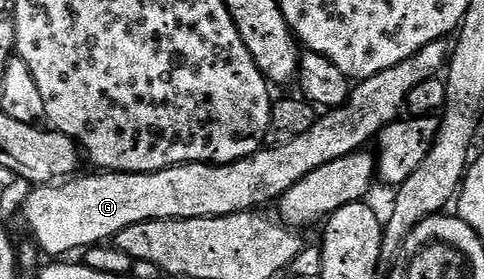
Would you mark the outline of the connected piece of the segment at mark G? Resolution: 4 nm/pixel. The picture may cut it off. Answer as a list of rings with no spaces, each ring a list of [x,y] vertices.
[[[445,40],[428,43],[415,57],[396,63],[396,67],[388,67],[388,71],[380,71],[371,77],[361,78],[351,88],[350,98],[339,109],[323,112],[315,120],[304,135],[296,135],[288,141],[274,143],[274,146],[263,147],[257,153],[248,155],[239,161],[227,165],[199,163],[196,165],[177,165],[155,173],[111,173],[109,171],[90,171],[87,177],[75,175],[61,183],[39,185],[29,190],[26,202],[22,205],[22,221],[35,245],[50,259],[62,259],[65,253],[85,251],[93,246],[109,242],[120,231],[132,227],[132,223],[144,223],[156,219],[200,219],[201,217],[223,217],[233,213],[248,213],[261,210],[261,205],[269,201],[277,202],[293,185],[300,183],[304,175],[312,175],[316,167],[324,167],[324,163],[332,163],[332,159],[340,159],[349,153],[359,152],[370,140],[377,138],[382,129],[399,120],[403,112],[406,96],[412,87],[420,87],[420,83],[435,80],[448,64],[448,45]]]

